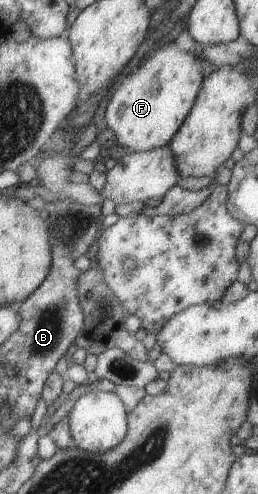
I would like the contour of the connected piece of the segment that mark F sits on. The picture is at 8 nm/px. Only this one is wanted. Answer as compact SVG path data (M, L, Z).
M174 41L167 42L161 47L149 51L149 54L140 59L139 65L134 67L129 75L123 78L121 84L113 91L105 108L103 121L111 129L119 145L129 151L151 151L166 145L172 135L179 129L189 113L203 77L199 67L195 64L192 52L179 49Z

